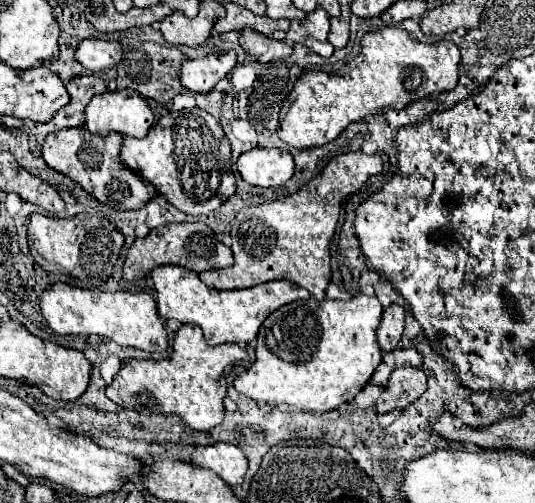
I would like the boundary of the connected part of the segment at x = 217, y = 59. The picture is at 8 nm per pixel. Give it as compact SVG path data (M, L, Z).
M218 53L198 59L186 59L180 69L180 81L186 89L196 93L208 93L214 85L224 79L236 65L236 53Z

